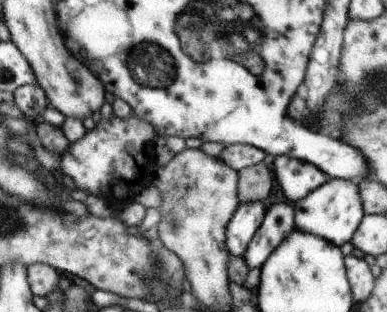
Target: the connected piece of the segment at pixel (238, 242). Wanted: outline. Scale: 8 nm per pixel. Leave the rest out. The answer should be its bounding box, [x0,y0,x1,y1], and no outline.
[226,201,266,256]

